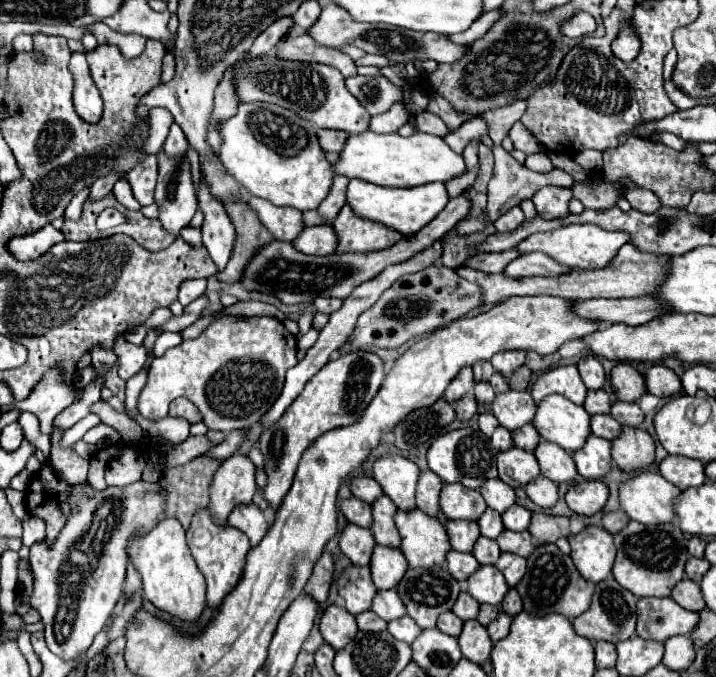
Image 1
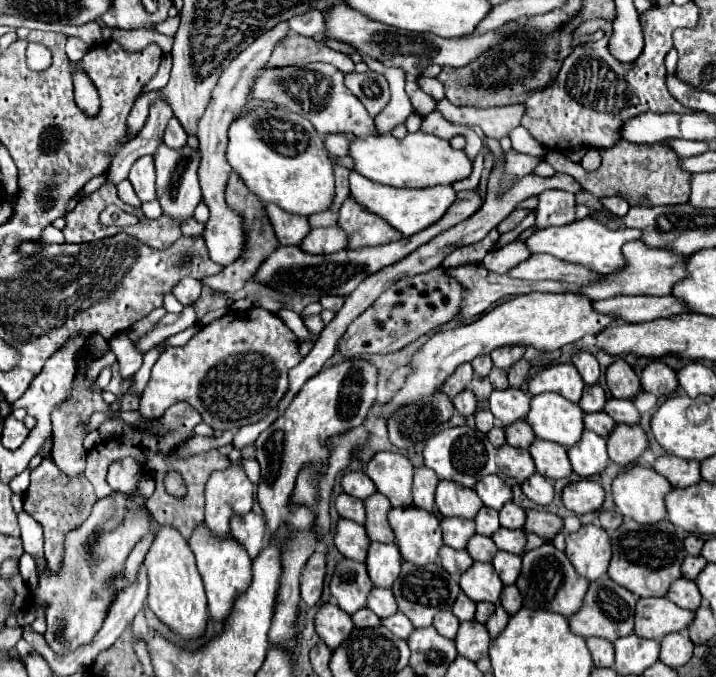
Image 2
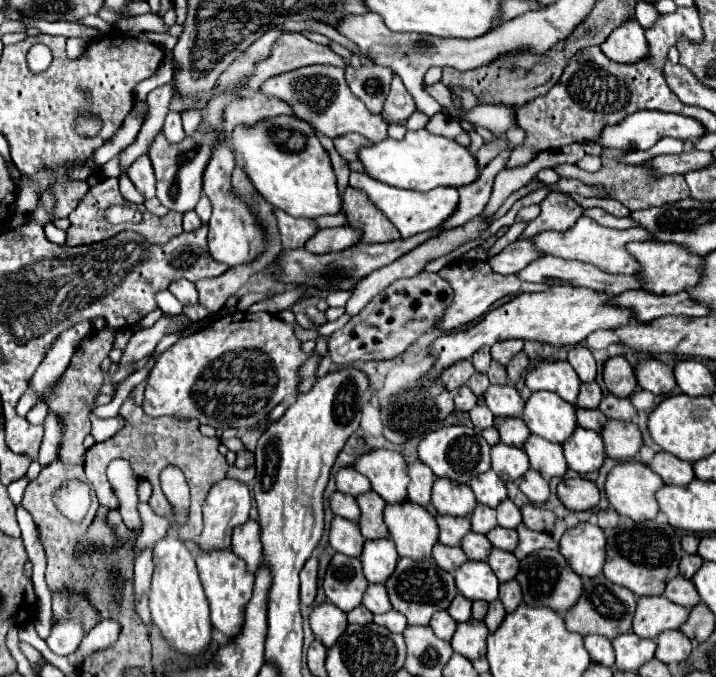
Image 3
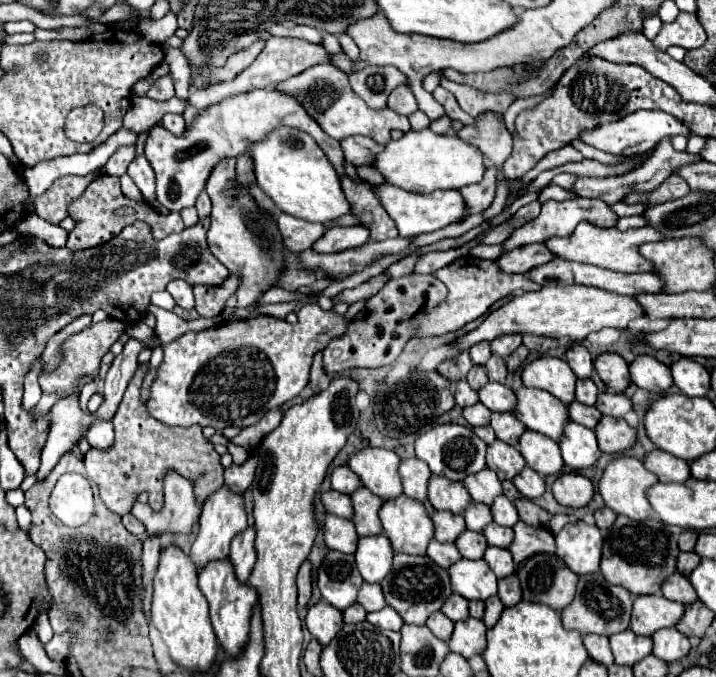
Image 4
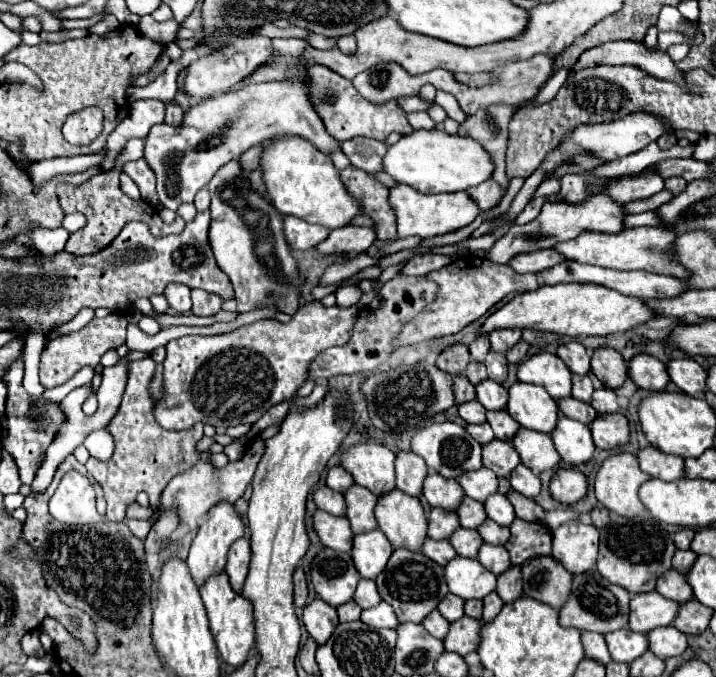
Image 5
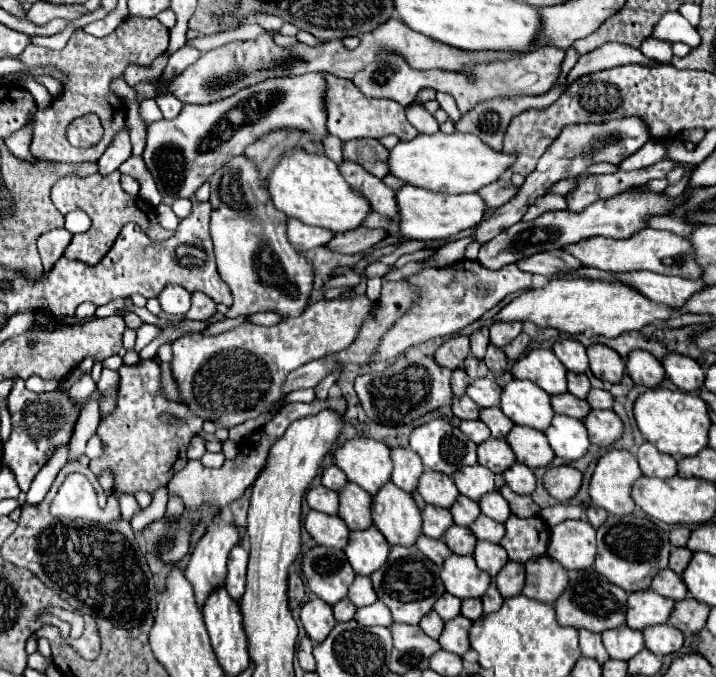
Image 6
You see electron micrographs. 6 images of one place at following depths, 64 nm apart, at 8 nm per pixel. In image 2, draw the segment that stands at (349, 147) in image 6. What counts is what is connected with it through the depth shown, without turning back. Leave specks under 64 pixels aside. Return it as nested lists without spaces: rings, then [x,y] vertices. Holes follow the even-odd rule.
[[[328,134],[324,138],[324,144],[332,156],[346,156],[352,140],[354,140],[352,134]]]

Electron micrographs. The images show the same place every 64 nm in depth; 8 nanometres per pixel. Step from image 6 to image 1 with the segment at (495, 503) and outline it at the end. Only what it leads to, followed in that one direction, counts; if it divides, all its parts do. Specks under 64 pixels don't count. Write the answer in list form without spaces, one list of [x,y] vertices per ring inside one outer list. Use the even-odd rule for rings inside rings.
[[[514,504],[512,508],[508,508],[508,510],[502,514],[502,524],[504,524],[504,528],[516,530],[516,532],[528,530],[528,526],[530,526],[530,512],[528,512],[526,508]]]

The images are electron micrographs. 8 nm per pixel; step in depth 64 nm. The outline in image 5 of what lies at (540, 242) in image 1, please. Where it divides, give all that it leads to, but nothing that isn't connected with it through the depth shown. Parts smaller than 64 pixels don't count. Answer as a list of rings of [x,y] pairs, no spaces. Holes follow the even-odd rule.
[[[628,228],[628,230],[622,230],[620,234],[584,232],[574,240],[556,244],[554,248],[566,258],[576,260],[580,264],[596,264],[596,266],[614,268],[614,270],[646,270],[654,274],[684,278],[688,276],[688,270],[682,264],[676,264],[672,256],[664,256],[664,252],[672,248],[672,240],[676,240],[676,234],[664,228]]]

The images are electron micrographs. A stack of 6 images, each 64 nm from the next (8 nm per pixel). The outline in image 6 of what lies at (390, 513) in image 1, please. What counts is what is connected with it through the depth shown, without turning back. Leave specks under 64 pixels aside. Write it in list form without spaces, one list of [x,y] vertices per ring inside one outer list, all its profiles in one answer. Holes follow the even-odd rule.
[[[352,482],[338,490],[338,514],[350,530],[362,530],[372,524],[370,504],[372,496]]]

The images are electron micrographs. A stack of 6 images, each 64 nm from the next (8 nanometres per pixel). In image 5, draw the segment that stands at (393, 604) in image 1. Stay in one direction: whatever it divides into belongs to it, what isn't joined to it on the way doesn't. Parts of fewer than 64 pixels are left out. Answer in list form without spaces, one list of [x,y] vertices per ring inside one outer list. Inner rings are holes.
[[[360,578],[358,586],[356,586],[356,592],[354,592],[354,602],[360,608],[372,608],[372,606],[376,606],[380,602],[380,596],[378,596],[374,580]]]

